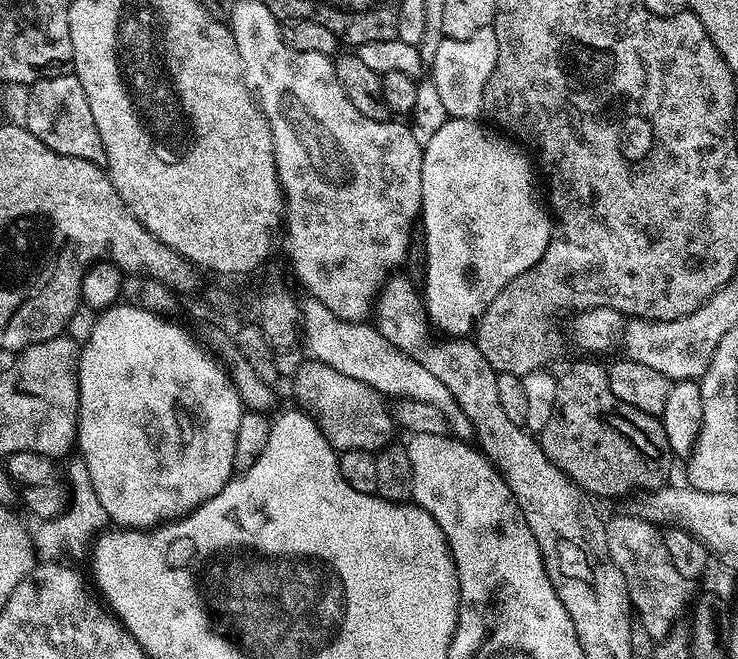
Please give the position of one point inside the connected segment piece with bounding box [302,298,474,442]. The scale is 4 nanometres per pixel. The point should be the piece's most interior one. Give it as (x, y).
(358, 349)

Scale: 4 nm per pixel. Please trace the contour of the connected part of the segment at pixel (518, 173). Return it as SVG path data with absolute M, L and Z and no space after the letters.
M449 118L439 128L438 134L434 134L434 138L423 145L420 210L428 266L422 295L428 308L429 321L438 328L440 326L446 334L471 333L474 321L487 310L490 302L494 302L494 298L498 298L500 291L514 278L518 278L518 274L537 264L542 254L546 254L554 227L541 189L540 192L536 189L538 176L525 149L513 143L507 135L499 131L491 132L480 123L479 119Z

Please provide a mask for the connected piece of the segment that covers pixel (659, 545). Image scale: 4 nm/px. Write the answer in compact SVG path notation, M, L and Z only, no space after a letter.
M617 514L612 521L609 519L604 529L612 560L626 578L628 597L632 600L635 619L642 626L646 626L646 631L653 638L669 636L677 627L676 619L683 612L685 615L690 584L670 563L663 531L641 516L623 514Z

